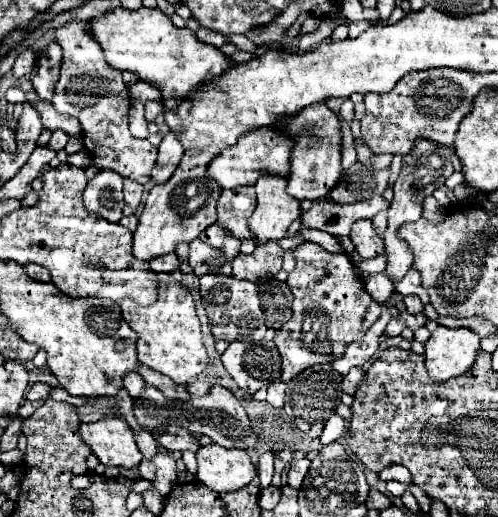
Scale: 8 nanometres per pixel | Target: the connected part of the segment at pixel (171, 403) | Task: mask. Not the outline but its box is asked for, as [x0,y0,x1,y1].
[134,386,258,450]

